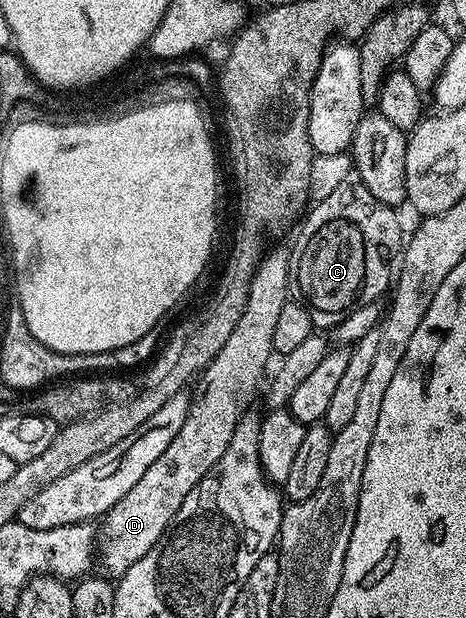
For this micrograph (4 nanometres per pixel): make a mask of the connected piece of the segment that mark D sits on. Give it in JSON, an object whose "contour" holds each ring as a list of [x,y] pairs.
{"contour":[[[268,249],[255,269],[253,280],[249,284],[249,300],[245,300],[245,312],[233,328],[233,336],[225,340],[225,348],[217,352],[198,379],[199,395],[190,399],[185,424],[181,432],[173,436],[173,441],[149,468],[145,476],[113,504],[108,514],[104,514],[97,526],[97,562],[103,565],[112,579],[123,577],[141,556],[145,556],[161,540],[169,524],[177,516],[185,496],[225,456],[229,440],[243,417],[251,397],[259,390],[259,381],[267,370],[267,361],[273,358],[271,341],[281,308],[289,301],[289,279],[293,274],[293,258],[283,250]]]}

